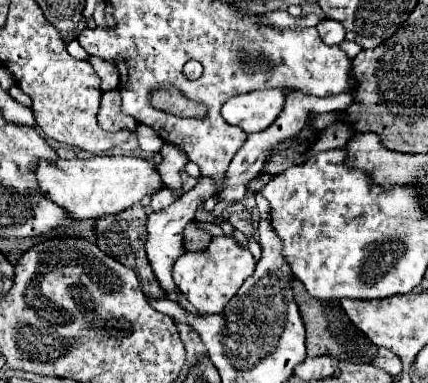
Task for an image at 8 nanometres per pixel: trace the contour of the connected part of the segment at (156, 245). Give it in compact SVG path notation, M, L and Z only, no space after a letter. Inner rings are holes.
M200 177L196 187L188 193L184 193L182 197L178 197L172 207L164 209L164 211L158 211L158 213L150 213L148 215L148 223L146 223L146 229L148 229L148 237L146 237L146 253L148 253L148 261L152 265L152 271L164 291L164 295L170 299L170 301L176 301L180 303L180 289L176 287L174 279L172 279L172 265L174 261L186 253L184 249L184 237L182 237L182 231L186 227L186 223L190 223L196 215L196 209L200 203L204 203L208 197L216 195L216 189L214 189L214 181L208 179L208 177Z

